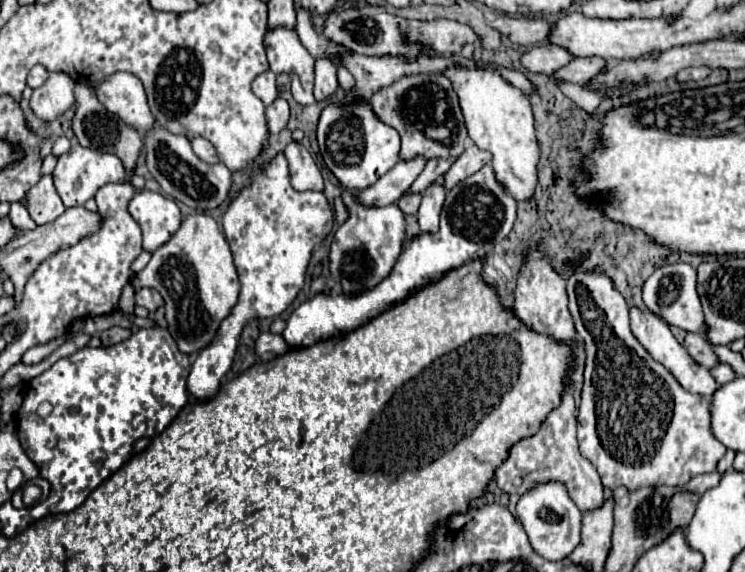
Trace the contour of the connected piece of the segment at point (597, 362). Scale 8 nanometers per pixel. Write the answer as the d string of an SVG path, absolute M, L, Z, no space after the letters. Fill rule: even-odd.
M574 273L568 279L568 297L576 331L586 347L584 385L578 409L578 445L580 453L598 469L602 485L612 491L618 487L626 487L628 491L660 485L678 487L696 475L716 471L716 465L724 457L726 447L720 441L714 441L714 435L710 433L708 397L694 395L682 389L674 375L666 367L656 363L650 357L650 353L638 343L638 339L630 331L628 305L624 297L614 289L610 277L600 273ZM652 429L666 429L654 457L652 457Z

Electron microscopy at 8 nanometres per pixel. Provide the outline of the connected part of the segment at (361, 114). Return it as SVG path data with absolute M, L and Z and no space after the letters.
M336 101L328 105L320 115L318 145L326 167L334 173L340 185L348 191L358 191L374 185L378 177L382 177L398 163L400 137L396 129L382 125L382 121L370 113L366 101L354 105L342 105Z

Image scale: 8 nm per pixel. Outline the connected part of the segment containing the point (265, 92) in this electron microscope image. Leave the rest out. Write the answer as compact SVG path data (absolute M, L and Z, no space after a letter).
M272 71L260 73L254 83L252 83L252 91L256 97L262 99L264 105L274 103L274 99L278 97L278 89L276 89L276 75Z

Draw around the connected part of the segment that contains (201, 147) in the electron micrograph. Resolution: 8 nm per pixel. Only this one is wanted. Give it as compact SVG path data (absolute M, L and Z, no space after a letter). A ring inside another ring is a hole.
M204 137L192 139L192 149L194 149L194 153L196 153L204 163L214 165L214 163L220 161L220 159L218 159L218 153L216 153L216 149L214 149L214 145L212 145L210 141L206 141Z

